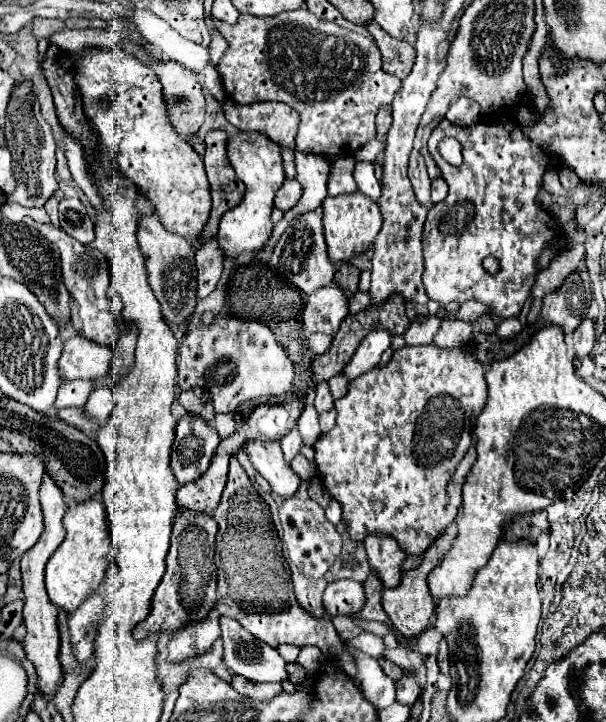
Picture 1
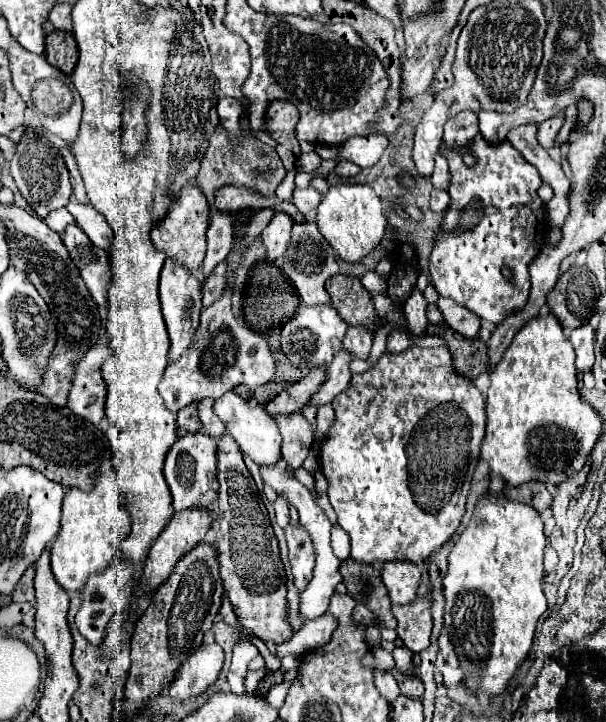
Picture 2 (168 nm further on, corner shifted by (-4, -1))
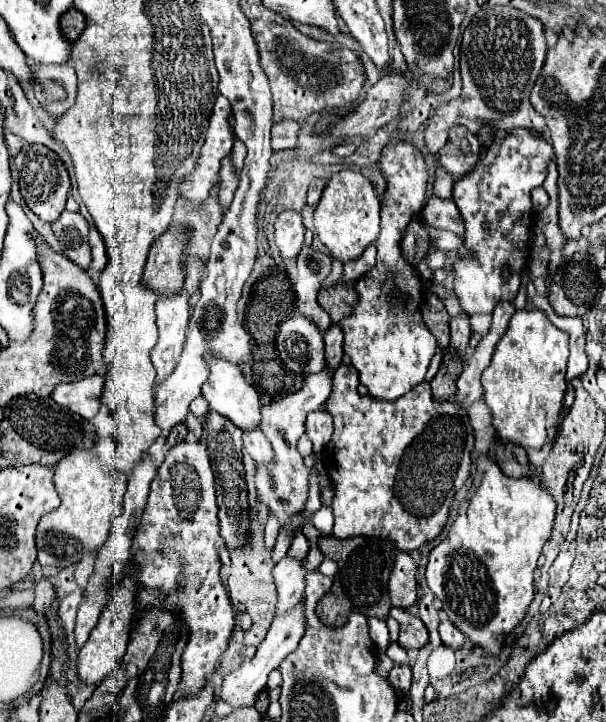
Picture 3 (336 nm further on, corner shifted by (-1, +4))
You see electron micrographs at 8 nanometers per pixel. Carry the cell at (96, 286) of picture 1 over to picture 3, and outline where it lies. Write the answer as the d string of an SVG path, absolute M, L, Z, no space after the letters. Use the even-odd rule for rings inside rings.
M63 211L53 223L53 233L61 243L63 253L77 263L81 269L91 267L91 247L89 247L89 227L79 213Z

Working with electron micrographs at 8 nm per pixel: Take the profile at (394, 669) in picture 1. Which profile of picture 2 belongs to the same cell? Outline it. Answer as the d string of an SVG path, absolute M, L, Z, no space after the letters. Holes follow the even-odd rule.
M392 668L390 672L392 672L392 676L396 678L402 696L410 696L410 698L420 698L420 696L422 696L422 690L424 690L424 688L422 688L422 682L420 682L418 676L402 674L402 672L398 672L396 668Z

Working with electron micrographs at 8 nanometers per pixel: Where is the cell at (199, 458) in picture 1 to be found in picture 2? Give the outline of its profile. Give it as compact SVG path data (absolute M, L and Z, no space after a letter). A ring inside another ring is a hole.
M184 434L180 440L172 444L164 462L164 478L172 494L174 512L182 512L186 508L204 508L214 512L216 496L218 496L218 480L216 480L216 440L206 434Z

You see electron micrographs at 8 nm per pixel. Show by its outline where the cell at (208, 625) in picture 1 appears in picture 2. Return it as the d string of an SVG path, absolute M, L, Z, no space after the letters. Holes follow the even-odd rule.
M204 644L198 652L194 652L178 670L176 682L170 684L168 694L186 702L194 696L204 694L218 678L224 664L224 650L218 644Z

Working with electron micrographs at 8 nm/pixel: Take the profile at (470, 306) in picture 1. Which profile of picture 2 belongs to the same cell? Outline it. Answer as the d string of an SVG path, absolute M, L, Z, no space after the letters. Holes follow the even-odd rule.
M440 298L438 300L438 308L444 314L446 326L450 326L454 332L466 336L466 338L474 338L480 330L480 318L476 314L472 314L470 310L462 308L460 304L456 304L450 298Z

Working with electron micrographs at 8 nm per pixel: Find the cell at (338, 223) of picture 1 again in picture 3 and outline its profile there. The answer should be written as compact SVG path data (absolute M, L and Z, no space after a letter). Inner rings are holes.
M339 171L335 173L315 209L315 229L319 233L321 243L331 251L331 255L339 261L357 259L379 235L379 211L381 203L375 195L371 181L357 171Z

